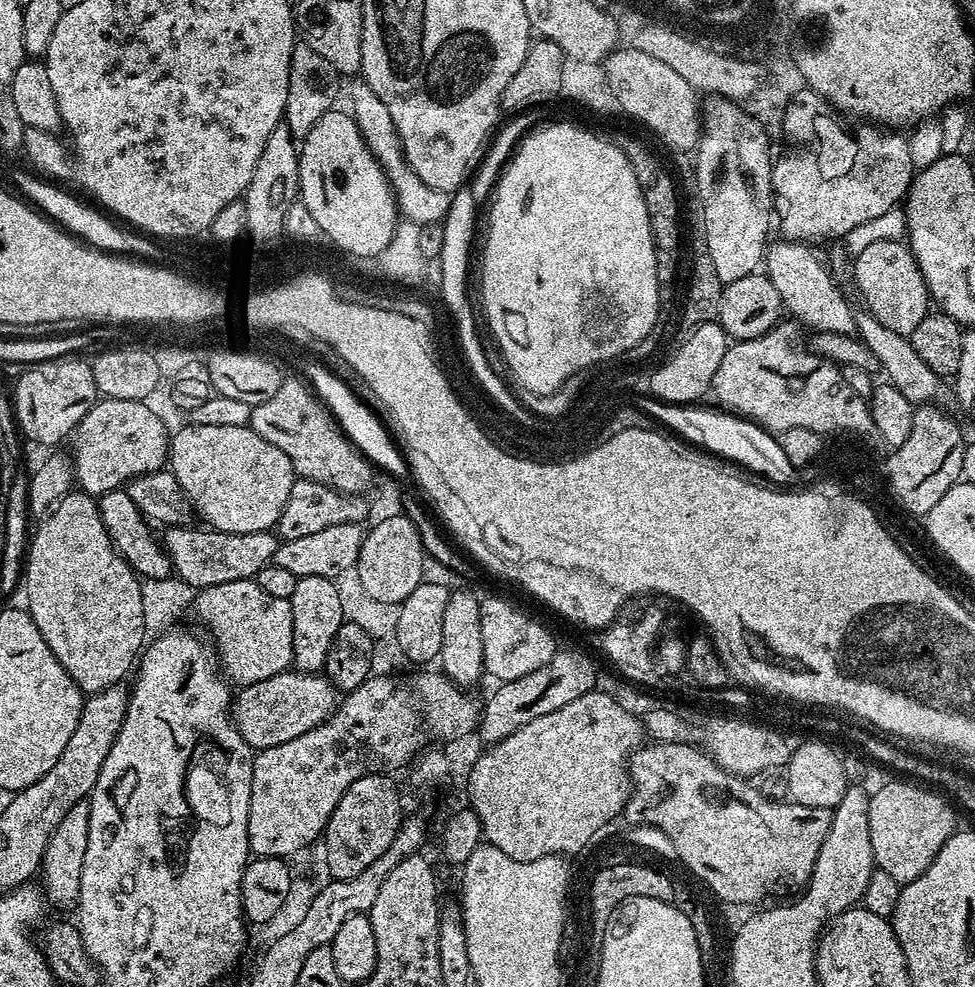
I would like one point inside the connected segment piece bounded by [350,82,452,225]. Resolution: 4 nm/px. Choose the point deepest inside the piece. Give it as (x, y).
(415, 201)

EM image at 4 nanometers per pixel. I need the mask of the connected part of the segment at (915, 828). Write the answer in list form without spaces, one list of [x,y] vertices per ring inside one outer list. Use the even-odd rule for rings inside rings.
[[[900,780],[882,785],[877,792],[873,791],[869,795],[868,801],[870,846],[875,867],[886,870],[886,874],[893,876],[894,882],[903,886],[914,882],[914,878],[918,878],[928,869],[938,850],[942,850],[944,843],[957,831],[958,824],[952,813],[953,805],[939,791],[929,790],[916,782]]]

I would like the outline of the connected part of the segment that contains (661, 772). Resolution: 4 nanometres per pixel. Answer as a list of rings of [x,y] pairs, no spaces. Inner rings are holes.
[[[645,743],[628,756],[627,779],[630,791],[624,803],[623,819],[628,819],[632,826],[649,824],[665,832],[674,842],[675,859],[681,860],[718,899],[728,904],[756,904],[783,880],[807,881],[830,830],[831,808],[802,806],[787,799],[768,801],[752,785],[755,783],[719,768],[695,743]]]

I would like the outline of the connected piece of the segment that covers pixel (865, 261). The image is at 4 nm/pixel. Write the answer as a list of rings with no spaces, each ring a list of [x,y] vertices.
[[[891,240],[890,242],[873,242],[862,250],[852,261],[852,276],[856,279],[856,288],[864,299],[863,307],[875,320],[882,322],[886,330],[894,330],[894,334],[911,337],[912,332],[918,327],[918,322],[926,318],[930,311],[930,297],[928,287],[922,278],[922,270],[904,240]]]

